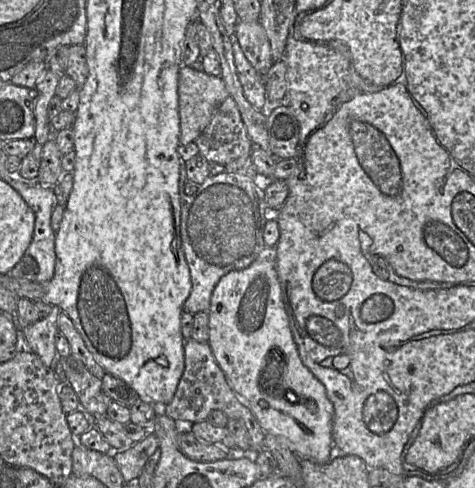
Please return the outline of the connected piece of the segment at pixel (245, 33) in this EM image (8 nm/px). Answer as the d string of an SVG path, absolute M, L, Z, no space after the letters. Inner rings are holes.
M239 20L234 38L239 42L245 57L262 77L265 77L273 65L270 42L259 21Z

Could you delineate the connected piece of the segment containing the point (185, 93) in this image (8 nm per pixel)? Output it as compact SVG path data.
M182 65L178 74L178 108L180 119L180 144L194 142L210 123L216 108L229 96L220 76L212 76L193 66Z

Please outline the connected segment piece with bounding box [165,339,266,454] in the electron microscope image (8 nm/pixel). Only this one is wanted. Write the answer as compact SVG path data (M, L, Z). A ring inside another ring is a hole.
M188 339L184 344L184 372L172 401L165 406L165 414L175 420L197 423L207 420L213 410L223 411L228 418L241 420L249 435L250 453L256 454L263 449L265 432L252 411L245 406L230 387L223 371L217 364L208 343Z

